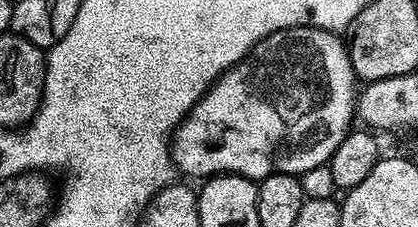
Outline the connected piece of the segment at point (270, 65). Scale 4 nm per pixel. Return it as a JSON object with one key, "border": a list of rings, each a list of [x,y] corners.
{"border":[[[309,25],[276,31],[255,47],[252,59],[222,74],[175,129],[172,152],[177,172],[201,179],[220,173],[240,173],[261,179],[273,173],[301,175],[312,167],[325,165],[351,132],[350,120],[353,122],[356,117],[354,85],[356,78],[350,58],[346,56],[346,43],[337,32],[312,31]]]}

